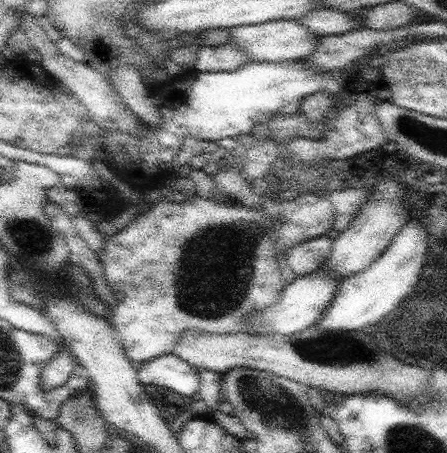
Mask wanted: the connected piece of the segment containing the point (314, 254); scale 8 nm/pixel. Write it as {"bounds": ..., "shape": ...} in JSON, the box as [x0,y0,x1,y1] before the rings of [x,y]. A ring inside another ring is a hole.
{"bounds":[287,236,333,277],"shape":[[[320,236],[293,246],[287,252],[287,264],[297,277],[308,274],[327,260],[333,242],[328,236]]]}

